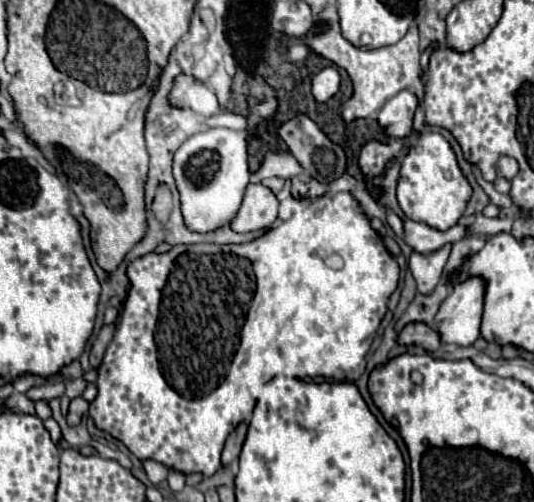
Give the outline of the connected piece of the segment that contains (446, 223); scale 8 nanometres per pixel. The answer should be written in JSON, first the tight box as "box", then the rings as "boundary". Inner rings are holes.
{"box":[398,132,472,230],"boundary":[[[420,132],[416,144],[402,160],[398,180],[398,202],[410,220],[426,222],[436,230],[448,230],[462,218],[472,186],[468,184],[462,168],[458,166],[456,154],[448,140],[436,132]]]}

